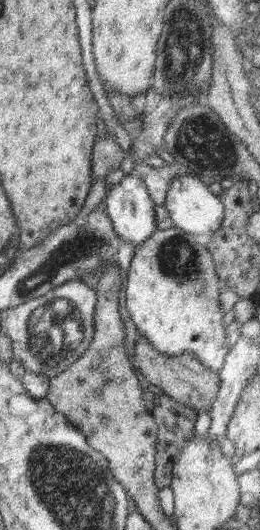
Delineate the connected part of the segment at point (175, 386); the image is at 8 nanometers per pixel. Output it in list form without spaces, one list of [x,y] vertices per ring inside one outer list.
[[[140,332],[134,346],[134,355],[133,365],[139,369],[147,381],[159,387],[162,393],[170,396],[180,405],[190,406],[196,413],[200,410],[209,411],[221,382],[218,371],[206,367],[188,352],[175,356],[164,355],[156,350]]]

